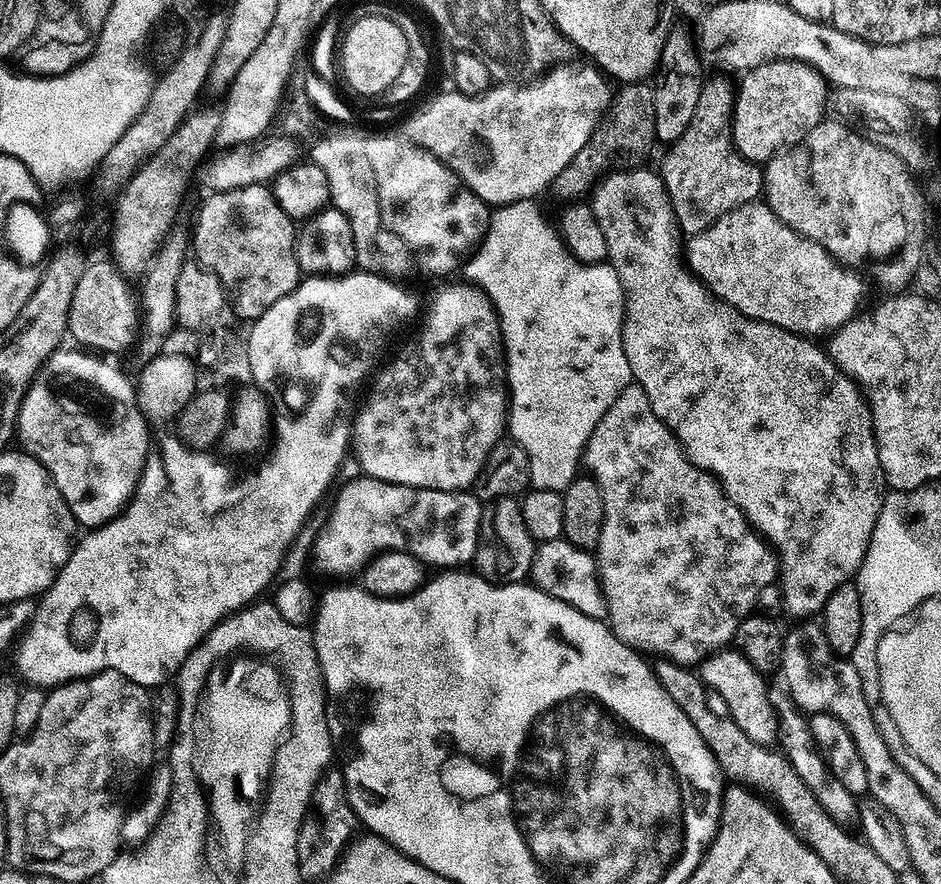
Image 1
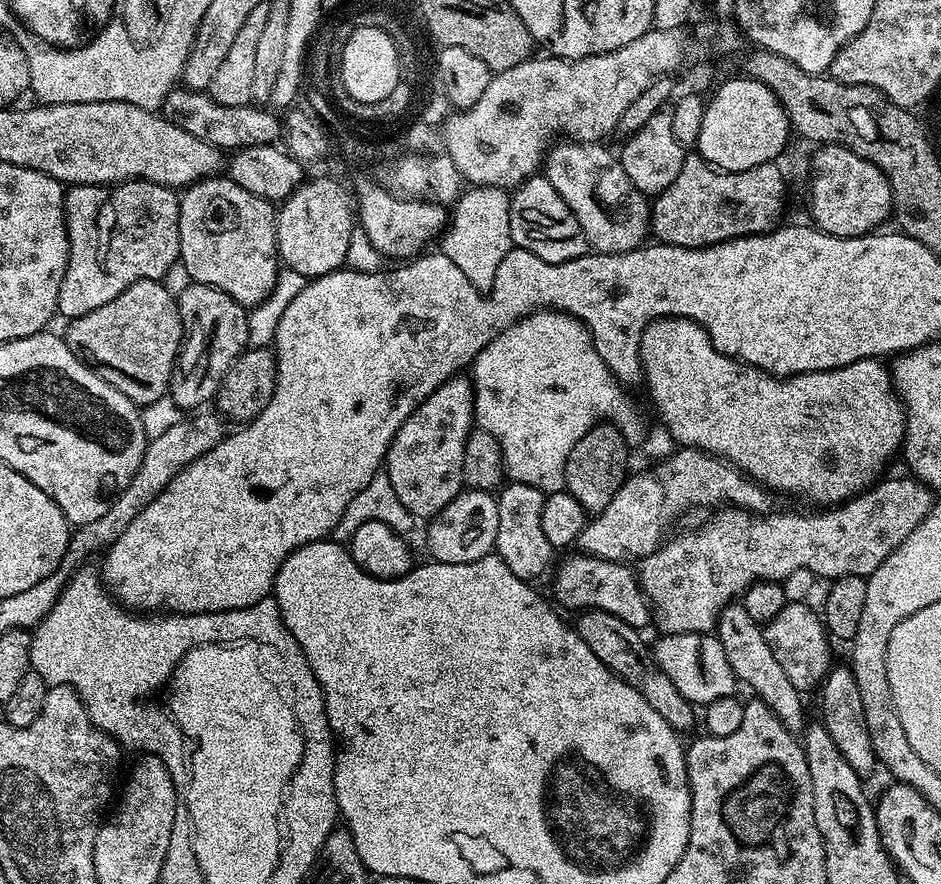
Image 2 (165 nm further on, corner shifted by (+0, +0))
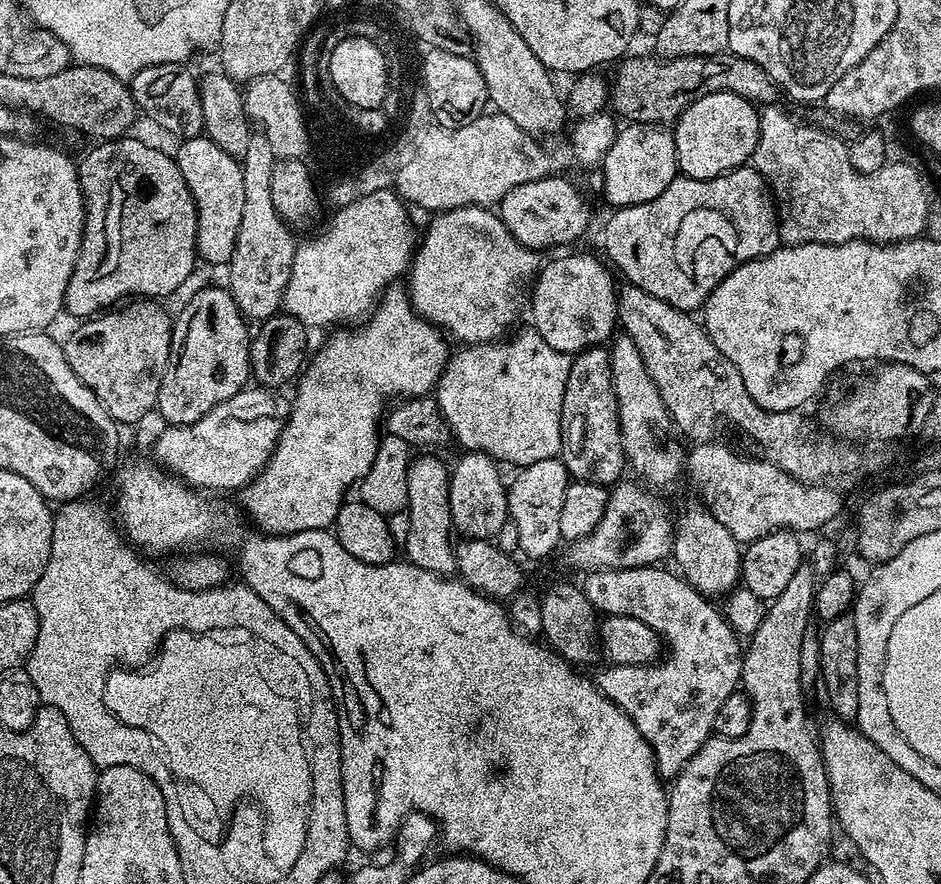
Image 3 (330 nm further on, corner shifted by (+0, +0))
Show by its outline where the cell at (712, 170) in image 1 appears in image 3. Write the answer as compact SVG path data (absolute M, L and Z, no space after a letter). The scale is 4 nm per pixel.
M752 166L734 168L723 176L715 176L709 180L677 175L670 186L666 186L662 194L658 194L658 198L632 204L628 208L616 208L613 213L604 224L603 255L610 261L611 267L617 273L620 271L627 283L636 284L646 294L691 314L703 309L708 295L739 264L756 260L759 256L769 256L782 244L774 197L764 177Z

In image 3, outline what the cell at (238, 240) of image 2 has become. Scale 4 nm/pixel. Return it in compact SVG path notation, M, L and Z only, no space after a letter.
M207 135L185 139L180 144L181 148L174 152L176 165L182 170L182 178L192 195L192 203L196 208L196 247L201 261L209 260L212 264L227 265L232 258L232 252L236 249L238 228L242 226L242 208L246 206L246 186L242 182L242 164L237 157L226 154L219 146L209 140Z

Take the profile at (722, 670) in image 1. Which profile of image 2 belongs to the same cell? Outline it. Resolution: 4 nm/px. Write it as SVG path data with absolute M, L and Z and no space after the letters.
M687 632L686 634L664 634L650 651L656 667L661 668L674 682L678 694L686 698L693 706L703 706L714 702L714 698L735 696L738 692L738 681L730 662L726 660L726 650L715 634Z

